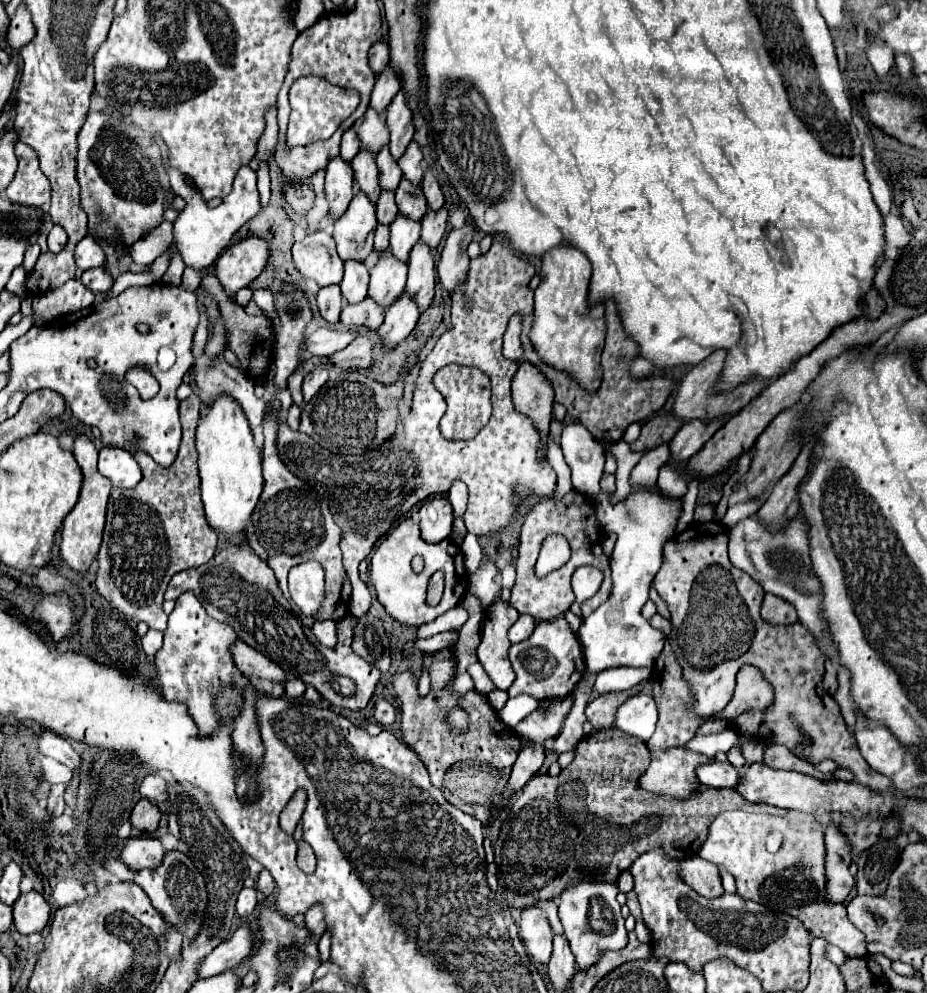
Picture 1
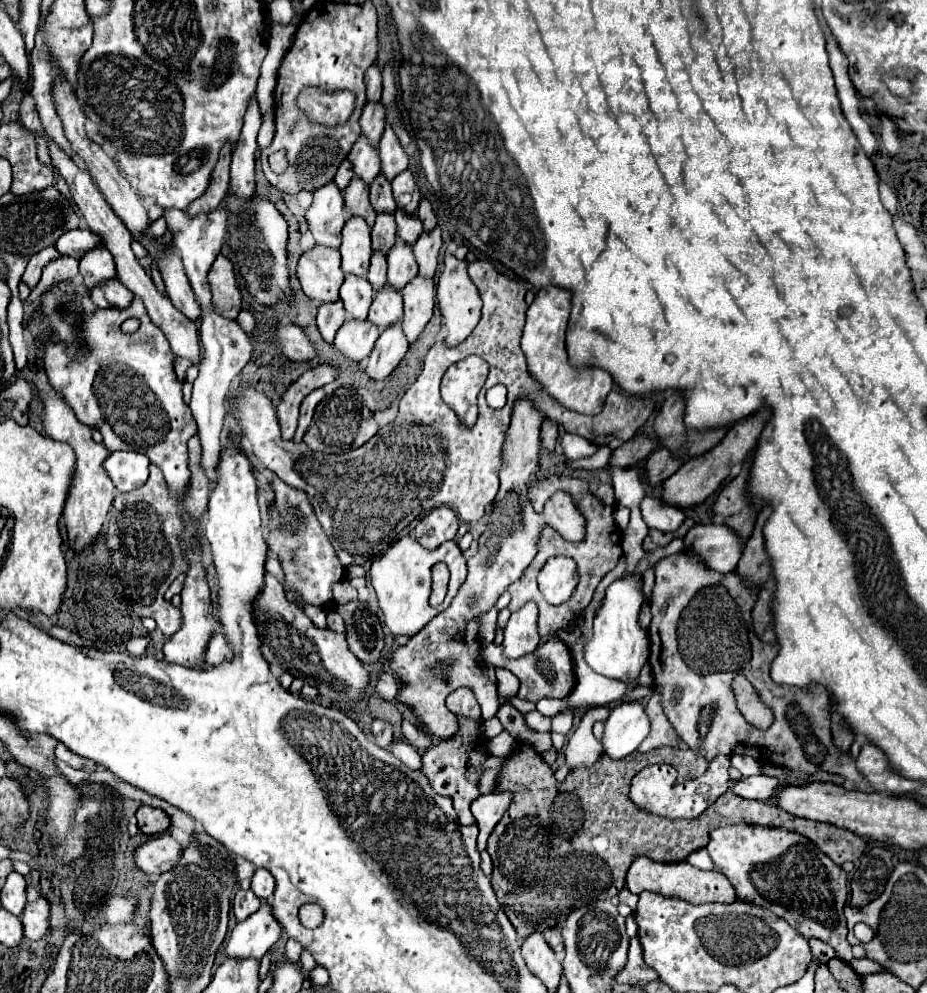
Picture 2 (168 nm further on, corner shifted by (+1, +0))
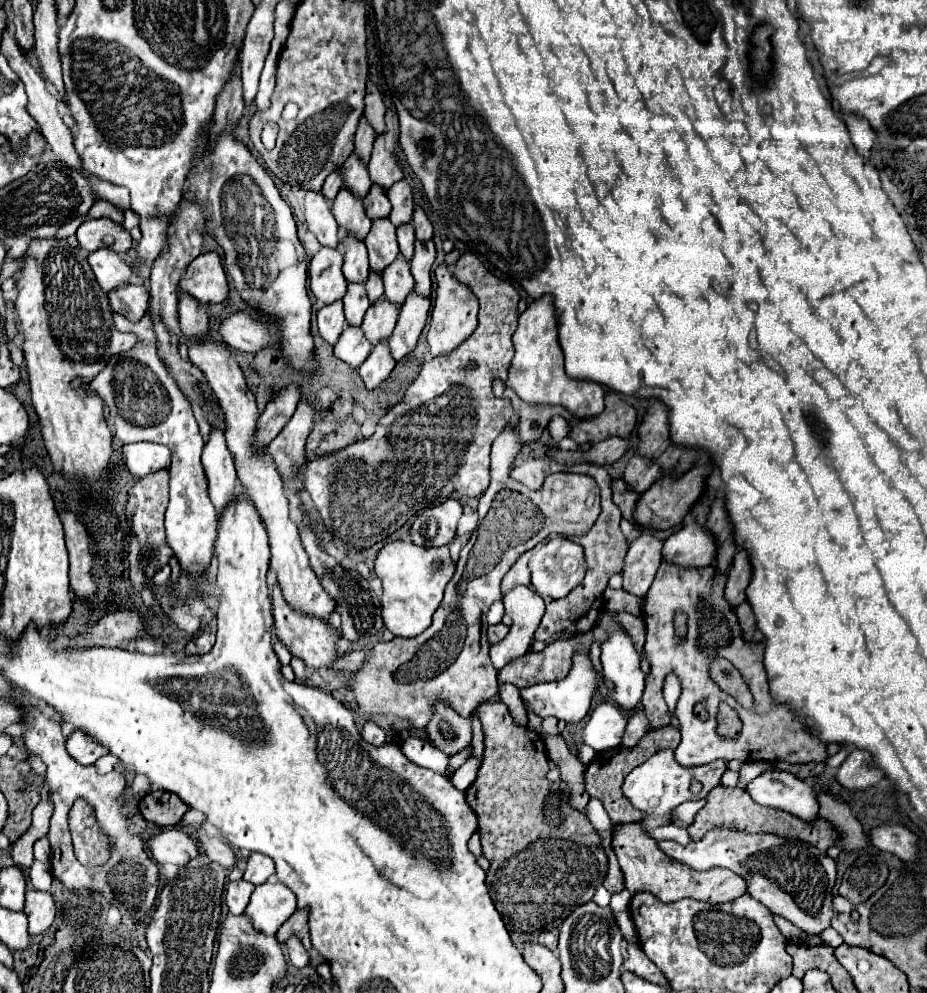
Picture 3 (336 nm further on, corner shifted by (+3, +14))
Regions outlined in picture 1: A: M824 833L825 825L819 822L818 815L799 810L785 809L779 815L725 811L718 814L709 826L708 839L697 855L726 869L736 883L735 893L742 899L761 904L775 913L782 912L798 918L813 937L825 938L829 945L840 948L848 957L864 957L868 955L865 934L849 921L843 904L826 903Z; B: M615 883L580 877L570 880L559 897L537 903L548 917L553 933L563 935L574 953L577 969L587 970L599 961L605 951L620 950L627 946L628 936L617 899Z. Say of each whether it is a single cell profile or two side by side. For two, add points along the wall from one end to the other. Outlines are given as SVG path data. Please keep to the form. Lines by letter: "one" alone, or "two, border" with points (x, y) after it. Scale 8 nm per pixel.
A: one
B: two, border (558, 898), (556, 900), (556, 909), (563, 934)

